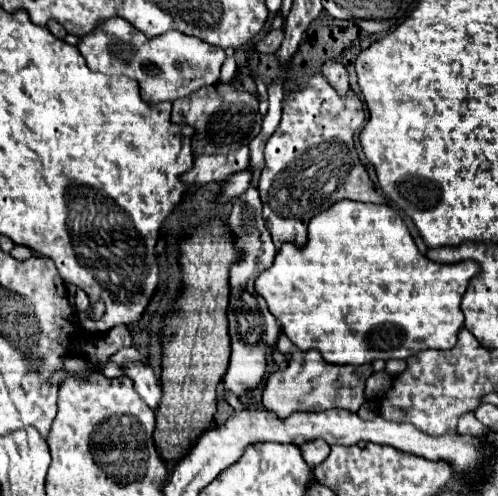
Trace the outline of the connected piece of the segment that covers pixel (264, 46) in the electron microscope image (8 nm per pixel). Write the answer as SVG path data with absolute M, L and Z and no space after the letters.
M282 28L272 29L267 35L259 40L256 45L256 51L259 53L275 53L280 47L284 38L284 31Z

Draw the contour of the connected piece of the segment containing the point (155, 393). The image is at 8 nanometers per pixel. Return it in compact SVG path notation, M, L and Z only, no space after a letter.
M126 362L126 364L122 364L122 368L124 368L126 376L132 378L134 388L136 388L136 392L144 398L144 402L146 402L152 410L156 410L156 404L158 404L158 400L160 400L160 396L162 396L162 390L160 390L160 386L158 386L158 380L154 378L152 368L150 368L150 366L144 366L144 364L140 364L140 362L134 362L134 364L128 364L128 362Z

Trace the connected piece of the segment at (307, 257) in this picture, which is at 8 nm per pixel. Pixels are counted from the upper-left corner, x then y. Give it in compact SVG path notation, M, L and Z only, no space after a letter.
M340 200L334 206L330 206L328 210L320 212L318 216L314 216L308 224L308 244L306 248L296 248L292 244L282 244L280 252L274 258L274 264L262 272L256 280L256 290L258 294L266 300L270 312L274 314L274 318L282 324L284 334L300 348L300 350L318 350L322 354L322 358L328 364L336 364L336 366L362 366L362 364L370 364L376 358L382 360L392 360L392 358L410 358L416 352L428 350L428 348L436 348L436 350L450 350L456 346L458 342L458 332L464 326L464 316L460 310L460 300L462 294L468 288L468 282L472 276L476 276L480 272L480 266L474 260L464 260L458 264L436 264L432 260L428 260L424 254L420 254L418 246L414 244L402 216L392 210L386 204L366 204L366 202L354 202L354 200Z

